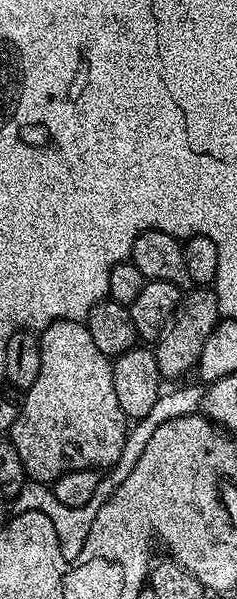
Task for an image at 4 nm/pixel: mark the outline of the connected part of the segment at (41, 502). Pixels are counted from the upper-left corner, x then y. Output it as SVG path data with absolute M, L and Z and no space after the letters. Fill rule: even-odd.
M195 381L192 385L184 385L172 391L167 390L159 395L156 404L152 405L152 409L145 414L145 417L137 420L126 432L124 449L121 450L121 457L113 466L107 468L103 474L102 480L92 494L92 498L83 508L68 508L60 503L53 490L39 480L28 479L23 487L22 499L28 505L36 505L37 511L44 513L46 517L50 517L52 525L55 526L57 543L60 545L60 553L68 563L77 562L84 547L84 541L87 539L88 529L91 528L91 521L95 519L96 513L99 512L106 503L107 499L128 479L129 474L136 467L136 462L144 453L144 448L148 445L148 441L152 439L152 434L156 433L156 429L160 425L166 424L176 417L197 414L201 408L203 399L206 396L207 386L200 381ZM170 391L170 392L169 392Z

